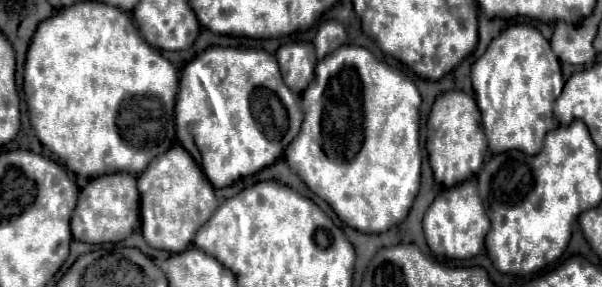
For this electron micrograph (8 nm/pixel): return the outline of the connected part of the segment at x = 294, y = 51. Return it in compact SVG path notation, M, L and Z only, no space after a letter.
M293 43L279 47L277 61L285 85L295 93L303 93L303 89L313 81L315 71L315 55L311 43Z

